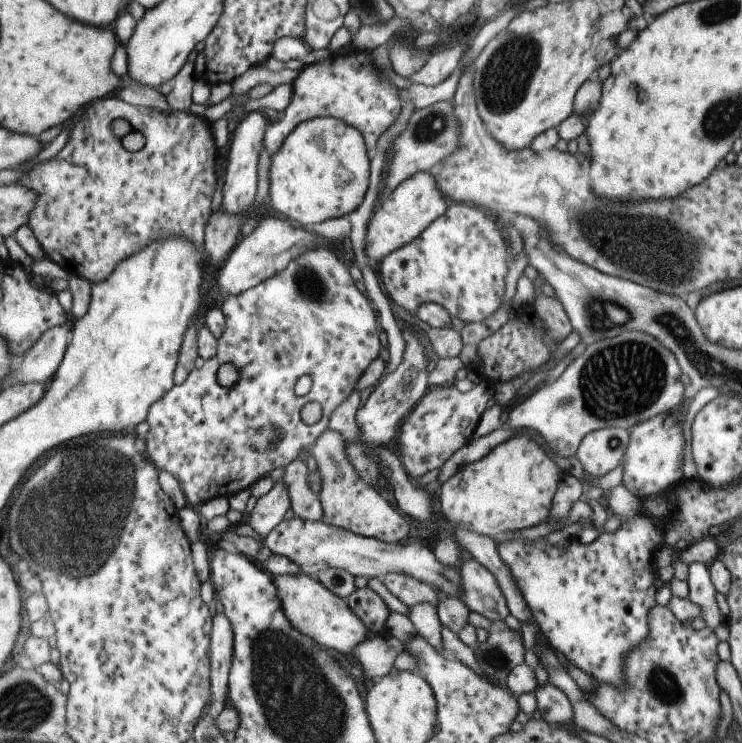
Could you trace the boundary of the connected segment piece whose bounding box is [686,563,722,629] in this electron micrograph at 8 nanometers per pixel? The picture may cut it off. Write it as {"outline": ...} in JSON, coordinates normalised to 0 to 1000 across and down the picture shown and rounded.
{"outline":[[[929,758],[925,785],[927,806],[945,820],[945,832],[953,845],[962,847],[973,836],[973,829],[964,812],[965,794],[956,778],[954,763],[945,758]]]}

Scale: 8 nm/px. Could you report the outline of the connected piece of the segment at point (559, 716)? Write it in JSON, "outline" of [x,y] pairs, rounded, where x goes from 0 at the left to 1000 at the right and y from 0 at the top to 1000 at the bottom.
{"outline":[[[740,917],[725,923],[722,929],[724,954],[732,969],[740,974],[767,973],[774,966],[774,950],[765,937],[749,921]]]}

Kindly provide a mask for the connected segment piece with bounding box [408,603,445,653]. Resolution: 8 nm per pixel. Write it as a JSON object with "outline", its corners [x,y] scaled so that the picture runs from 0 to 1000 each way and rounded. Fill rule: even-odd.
{"outline":[[[567,812],[550,821],[550,832],[567,856],[574,859],[592,878],[600,879],[596,857],[596,834],[584,812]]]}

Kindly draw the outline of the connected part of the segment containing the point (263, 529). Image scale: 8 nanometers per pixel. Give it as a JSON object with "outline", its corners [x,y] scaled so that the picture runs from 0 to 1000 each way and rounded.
{"outline":[[[384,647],[369,649],[367,658],[352,670],[336,692],[338,711],[357,727],[381,703],[384,692],[394,684],[394,673]]]}

